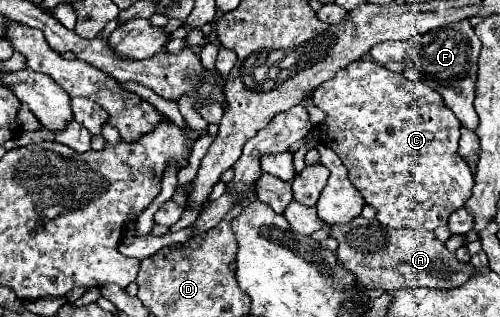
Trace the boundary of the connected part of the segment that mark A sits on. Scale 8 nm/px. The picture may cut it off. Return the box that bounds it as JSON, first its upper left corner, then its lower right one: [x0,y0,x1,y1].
[332,217,476,291]

